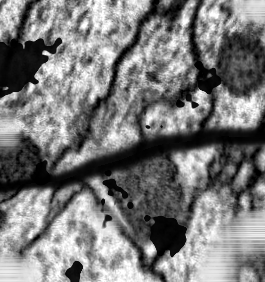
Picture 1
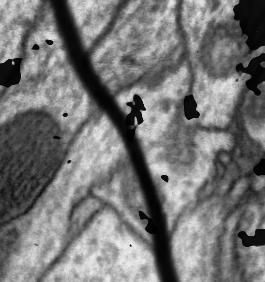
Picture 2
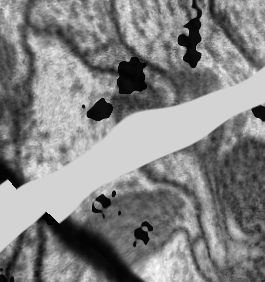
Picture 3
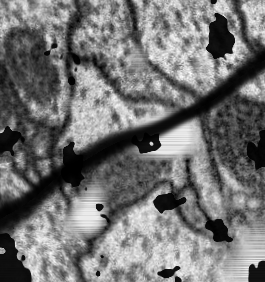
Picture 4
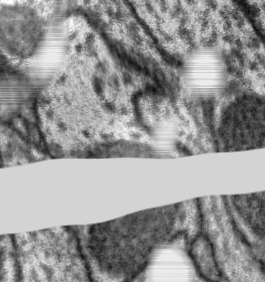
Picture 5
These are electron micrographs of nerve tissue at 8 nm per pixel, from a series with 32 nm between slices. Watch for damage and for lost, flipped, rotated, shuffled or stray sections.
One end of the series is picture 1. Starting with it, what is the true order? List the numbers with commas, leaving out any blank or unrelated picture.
1, 2, 5, 4, 3

